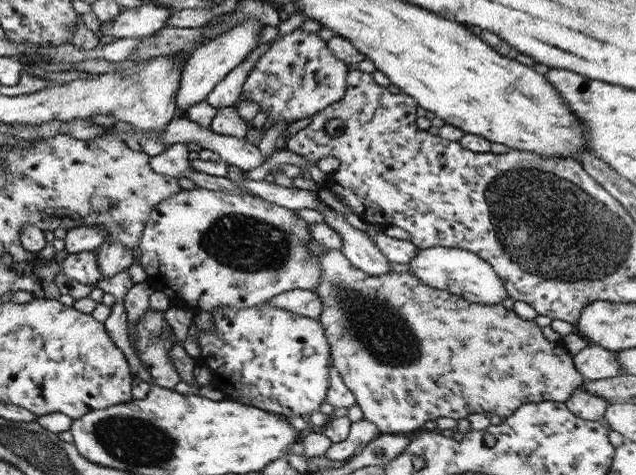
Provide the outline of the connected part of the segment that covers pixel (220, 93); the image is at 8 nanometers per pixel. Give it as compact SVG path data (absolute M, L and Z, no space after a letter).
M273 40L253 49L239 65L226 73L225 77L213 86L213 89L205 95L204 101L217 109L234 106L239 101L241 86L243 86L243 80L247 78L247 72L253 66L255 60L267 50L267 46L271 42Z

